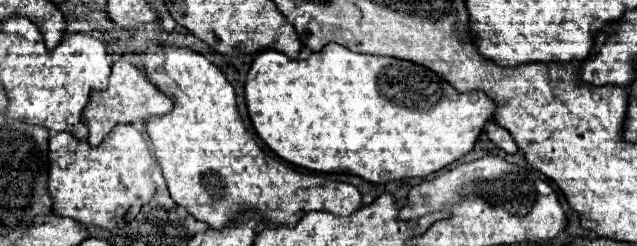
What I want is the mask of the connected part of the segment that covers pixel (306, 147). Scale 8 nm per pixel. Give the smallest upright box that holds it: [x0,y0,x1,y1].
[246,42,496,184]

